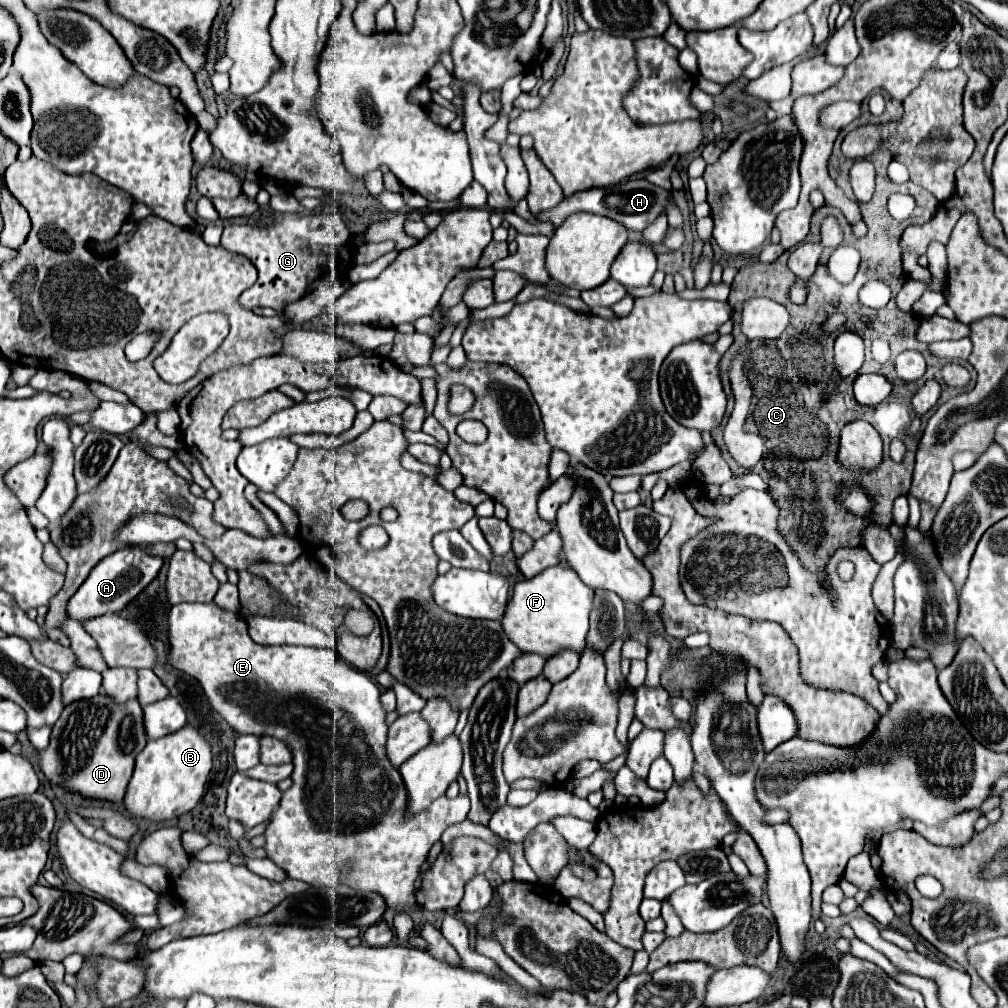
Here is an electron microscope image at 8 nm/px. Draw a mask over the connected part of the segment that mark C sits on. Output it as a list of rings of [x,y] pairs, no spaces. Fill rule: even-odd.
[[[789,252],[781,254],[771,264],[757,262],[749,268],[739,270],[733,284],[731,284],[731,294],[729,294],[731,320],[735,326],[733,328],[735,344],[731,346],[723,360],[728,363],[731,362],[735,354],[733,352],[739,350],[743,346],[743,342],[749,344],[751,354],[745,360],[743,368],[745,368],[745,374],[749,378],[749,384],[753,388],[753,398],[751,398],[751,414],[749,414],[749,419],[746,419],[746,426],[748,431],[759,434],[765,440],[765,454],[753,470],[746,471],[741,470],[741,466],[737,466],[737,462],[729,454],[723,440],[723,429],[733,410],[734,399],[732,396],[728,397],[721,426],[715,428],[711,432],[711,436],[715,438],[719,450],[723,452],[723,458],[735,474],[757,472],[767,482],[769,492],[777,500],[777,506],[781,512],[781,516],[779,516],[781,534],[793,544],[793,550],[799,554],[803,564],[807,564],[811,570],[825,572],[825,564],[827,564],[829,556],[841,546],[859,546],[859,534],[861,534],[861,520],[857,520],[855,516],[845,516],[845,512],[841,512],[841,508],[837,508],[837,504],[833,504],[833,496],[829,496],[829,492],[833,492],[833,484],[837,484],[837,480],[847,478],[847,470],[839,468],[839,460],[837,460],[839,434],[841,434],[843,426],[861,418],[861,420],[871,422],[871,426],[877,428],[877,432],[881,434],[883,460],[875,470],[867,472],[867,478],[869,478],[869,484],[877,484],[877,510],[879,510],[881,520],[885,520],[885,524],[891,524],[893,500],[901,494],[907,494],[909,486],[911,486],[911,474],[913,474],[919,434],[911,438],[911,436],[907,436],[905,428],[911,424],[911,404],[909,404],[911,392],[917,390],[915,384],[921,386],[921,378],[913,384],[903,384],[893,374],[893,360],[889,360],[885,366],[879,366],[877,362],[873,362],[871,372],[879,372],[893,382],[893,392],[891,392],[893,398],[891,400],[897,400],[897,402],[889,402],[889,406],[885,402],[883,410],[881,410],[881,406],[875,408],[875,406],[857,404],[853,400],[855,376],[839,378],[839,374],[835,370],[833,342],[835,342],[837,334],[835,332],[833,334],[823,332],[825,320],[835,312],[845,314],[845,318],[849,318],[849,320],[839,330],[847,328],[847,330],[857,332],[865,340],[867,348],[871,348],[871,342],[875,338],[887,340],[892,359],[906,350],[919,351],[927,360],[927,369],[923,375],[925,381],[934,379],[941,383],[943,380],[939,368],[947,360],[935,357],[929,352],[929,344],[919,342],[915,338],[915,330],[921,324],[921,318],[917,314],[901,312],[895,304],[895,298],[881,310],[873,310],[873,308],[863,306],[859,302],[859,288],[861,286],[853,284],[853,282],[851,284],[839,284],[827,272],[827,264],[825,264],[827,260],[821,260],[815,274],[807,280],[807,302],[803,306],[793,304],[789,298],[789,288],[793,286],[797,276],[789,270],[787,258],[789,258]],[[753,296],[771,298],[789,310],[789,314],[791,314],[789,326],[777,340],[767,340],[767,342],[757,344],[757,340],[749,342],[743,336],[740,330],[743,302],[753,298]],[[905,322],[909,322],[909,326],[899,326]],[[811,382],[837,382],[837,384],[835,384],[835,390],[829,392],[829,396],[825,400],[811,402]],[[893,438],[901,438],[907,444],[907,454],[905,454],[901,464],[895,464],[889,456],[889,442]]]

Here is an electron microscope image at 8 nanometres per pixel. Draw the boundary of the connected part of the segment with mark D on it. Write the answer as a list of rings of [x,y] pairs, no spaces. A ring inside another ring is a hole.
[[[99,692],[91,700],[75,700],[65,706],[61,720],[53,726],[49,748],[41,752],[41,770],[51,784],[61,784],[87,798],[121,802],[133,774],[135,756],[145,744],[147,732],[139,700],[117,702]]]

